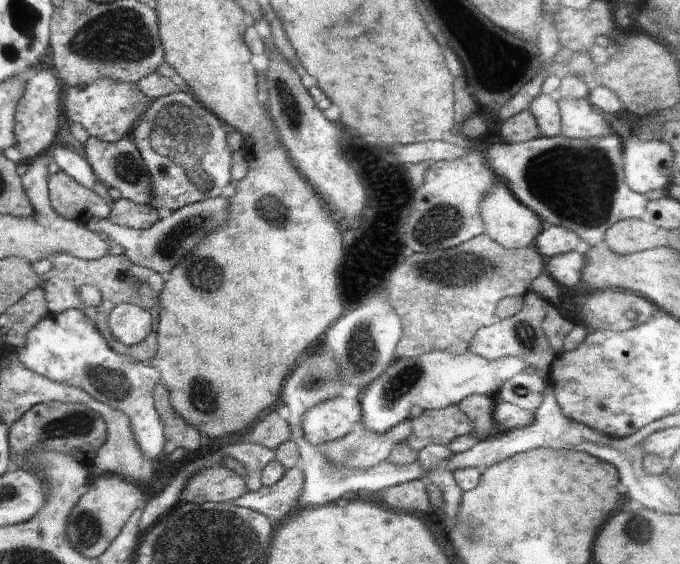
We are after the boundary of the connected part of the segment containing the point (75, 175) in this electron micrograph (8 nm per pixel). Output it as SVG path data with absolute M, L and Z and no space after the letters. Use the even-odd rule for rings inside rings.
M57 147L51 149L51 158L56 161L60 171L64 171L84 188L92 189L96 184L96 176L86 157L80 156L71 147Z

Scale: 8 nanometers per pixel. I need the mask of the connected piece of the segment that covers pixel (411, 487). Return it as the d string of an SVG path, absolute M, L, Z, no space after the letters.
M420 478L385 488L384 502L390 508L406 512L428 512L430 502L426 493L426 483Z

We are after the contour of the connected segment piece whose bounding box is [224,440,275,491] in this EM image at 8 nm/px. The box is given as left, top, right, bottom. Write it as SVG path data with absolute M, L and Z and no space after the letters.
M244 440L236 444L225 443L224 453L246 467L247 476L244 475L244 478L248 482L247 490L260 490L263 486L261 484L263 469L270 461L275 460L275 451Z

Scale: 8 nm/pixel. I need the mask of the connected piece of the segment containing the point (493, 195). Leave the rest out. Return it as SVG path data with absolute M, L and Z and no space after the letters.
M500 179L488 187L482 196L479 209L484 223L483 232L505 249L534 247L535 238L544 227L541 218L531 208L524 206Z

